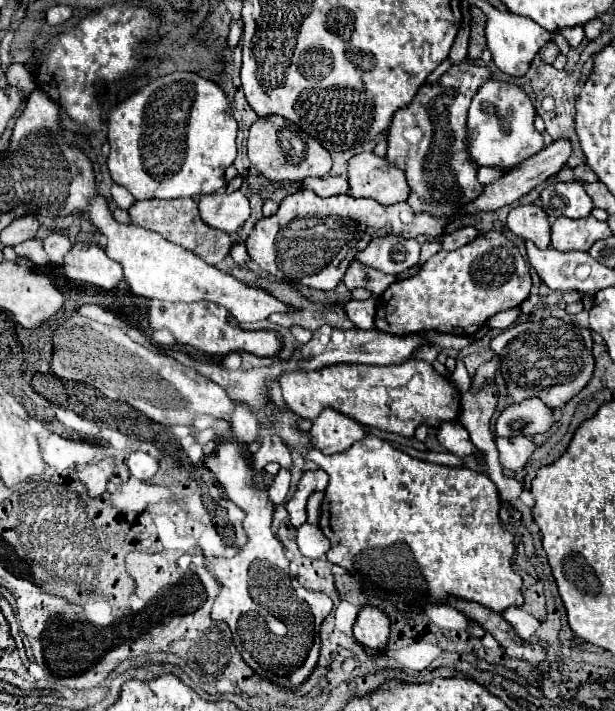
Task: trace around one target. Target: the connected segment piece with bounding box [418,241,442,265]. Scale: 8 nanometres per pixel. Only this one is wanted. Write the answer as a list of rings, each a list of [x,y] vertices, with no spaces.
[[[426,241],[421,246],[420,258],[418,264],[419,265],[424,264],[428,259],[430,259],[430,257],[435,255],[441,249],[442,249],[441,243]]]

